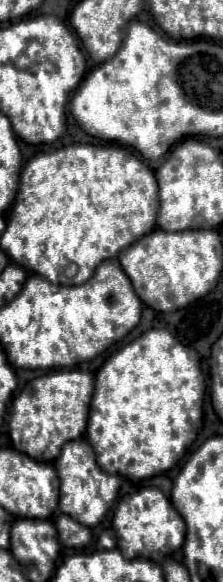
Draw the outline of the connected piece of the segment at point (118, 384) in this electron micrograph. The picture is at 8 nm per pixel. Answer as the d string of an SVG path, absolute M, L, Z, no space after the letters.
M149 330L123 346L95 374L93 399L89 410L87 440L93 446L103 472L129 480L145 480L171 470L191 446L203 420L205 382L191 350L175 340L167 330Z

